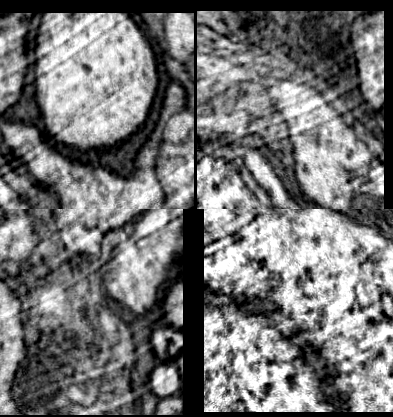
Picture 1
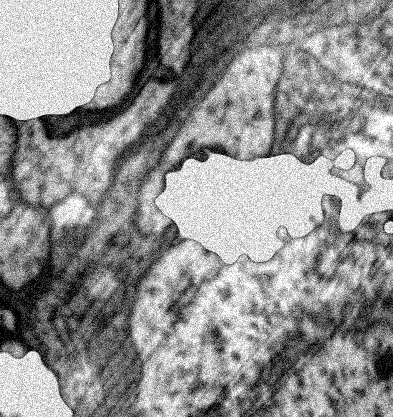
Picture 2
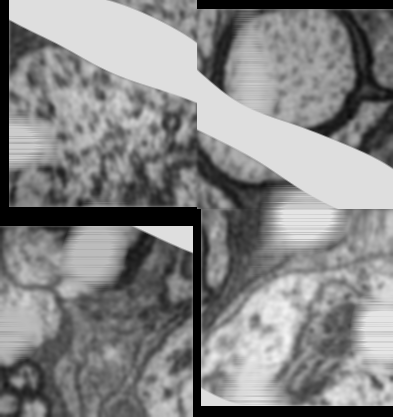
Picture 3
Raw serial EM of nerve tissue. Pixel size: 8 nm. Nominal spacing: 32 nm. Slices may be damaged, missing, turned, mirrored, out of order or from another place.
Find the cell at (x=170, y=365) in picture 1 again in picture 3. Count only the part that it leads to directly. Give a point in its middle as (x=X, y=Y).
(x=35, y=409)

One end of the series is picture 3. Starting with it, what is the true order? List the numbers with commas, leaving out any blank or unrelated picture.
3, 2, 1

